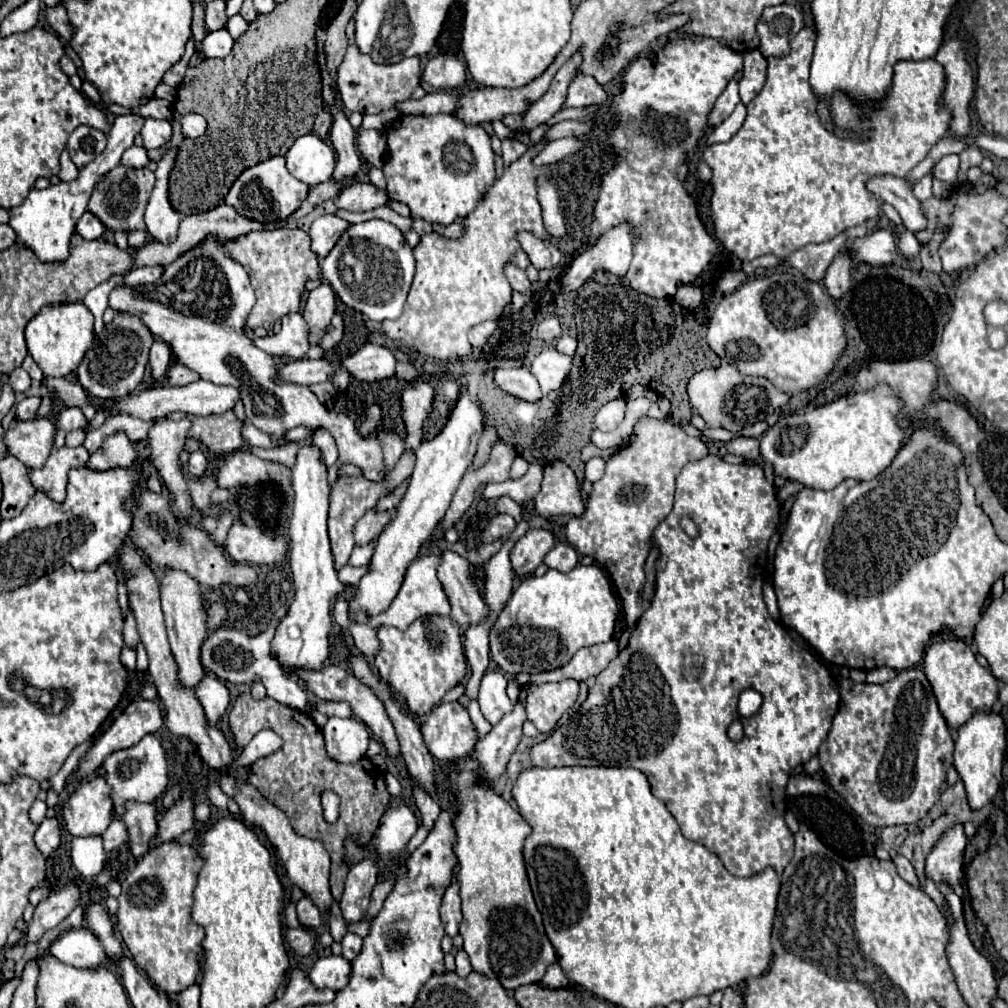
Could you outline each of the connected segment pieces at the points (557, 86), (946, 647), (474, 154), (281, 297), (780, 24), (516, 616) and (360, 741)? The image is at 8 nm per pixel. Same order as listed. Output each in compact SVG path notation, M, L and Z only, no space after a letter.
M575 52L569 62L555 74L555 78L551 80L549 90L529 108L527 114L523 114L525 120L525 130L531 132L533 128L537 128L539 124L547 122L555 112L559 112L559 108L563 106L565 98L567 98L567 88L569 84L575 80L575 76L579 76L579 64L583 62L581 52Z
M961 638L931 642L931 646L925 648L923 670L933 686L935 698L939 702L939 710L945 716L949 728L953 730L957 730L959 724L965 724L971 718L971 712L979 708L989 710L993 702L997 700L999 686L997 686L995 676L975 660L975 654L967 646L967 642Z
M401 114L389 124L385 136L389 148L383 164L387 194L391 200L407 204L413 218L443 226L453 224L475 210L495 180L489 134L481 126L463 124L453 114Z
M299 228L249 232L247 236L227 240L223 248L231 258L243 264L243 268L251 278L251 284L257 290L257 304L251 316L247 318L247 326L251 330L255 328L271 330L275 322L281 320L285 314L299 312L301 294L305 292L305 282L319 278L319 258L315 256L315 252L311 252L309 234Z
M779 4L765 8L759 24L757 34L761 38L761 54L769 56L787 56L789 42L797 36L803 28L803 16L795 6Z
M577 564L571 572L547 570L541 578L525 578L509 596L497 622L489 630L491 658L507 674L539 674L565 666L579 648L609 642L619 604L599 566Z
M327 718L327 724L321 732L325 738L325 750L331 756L331 760L351 764L367 756L369 732L367 726L359 722L361 720L357 718Z

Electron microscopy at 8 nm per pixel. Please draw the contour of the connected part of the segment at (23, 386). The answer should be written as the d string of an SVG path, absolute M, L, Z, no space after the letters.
M15 368L9 374L9 382L11 382L11 386L13 386L15 392L25 392L31 386L31 378L29 378L29 374L23 368Z

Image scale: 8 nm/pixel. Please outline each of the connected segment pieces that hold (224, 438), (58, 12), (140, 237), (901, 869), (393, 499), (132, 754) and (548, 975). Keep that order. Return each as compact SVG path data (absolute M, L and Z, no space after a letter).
M233 410L219 414L219 416L191 416L185 412L173 412L169 414L171 420L189 418L191 428L187 432L187 438L195 438L201 446L207 448L209 454L215 458L223 458L231 452L247 448L247 440L243 438L243 420L239 420Z
M59 4L55 8L47 8L47 22L51 24L51 28L63 38L63 40L71 40L71 36L75 34L75 28L73 24L69 22L69 16L67 16L67 10Z
M131 230L129 232L129 250L143 246L147 240L147 230Z
M897 854L895 858L893 858L893 862L895 862L895 866L897 866L897 872L899 872L899 876L903 878L903 880L907 880L909 884L919 884L919 880L917 880L917 876L915 876L915 870L913 870L913 866L911 866L911 862L905 858L905 856L901 856L901 854Z
M410 477L397 486L393 493L381 498L375 505L376 510L379 512L384 512L389 509L396 508L403 498L409 483Z
M147 734L131 748L113 752L105 760L103 768L105 768L105 780L113 790L113 804L117 816L123 816L125 800L157 802L157 796L163 796L163 792L167 790L167 758L161 742L153 734Z
M553 964L553 966L545 972L545 976L541 978L541 984L547 986L547 988L567 988L569 980L567 980L567 976L563 974L561 966L559 966L559 964Z

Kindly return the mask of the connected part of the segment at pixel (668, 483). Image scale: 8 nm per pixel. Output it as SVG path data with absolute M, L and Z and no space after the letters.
M643 416L635 424L635 434L637 438L607 462L605 476L593 484L585 512L567 522L567 542L573 544L577 552L593 556L597 564L601 560L611 576L627 628L633 628L645 612L641 598L645 584L643 566L651 550L653 530L673 508L675 478L687 462L701 460L709 454L701 438L687 436L679 426L671 426L663 420Z

